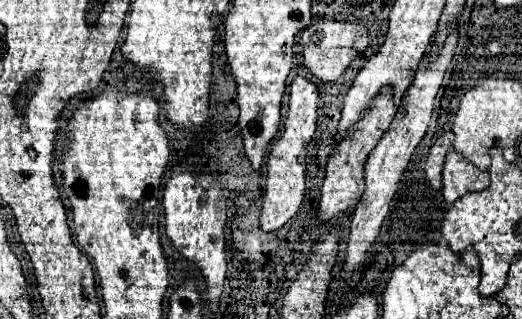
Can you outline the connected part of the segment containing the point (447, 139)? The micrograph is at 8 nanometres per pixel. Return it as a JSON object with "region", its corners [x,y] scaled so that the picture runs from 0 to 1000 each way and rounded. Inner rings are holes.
{"region":[[[856,414],[830,451],[830,464],[822,476],[822,495],[814,514],[814,545],[818,545],[826,589],[833,589],[833,596],[845,596],[845,539],[849,539],[856,470],[864,458],[868,458],[868,414]]]}

